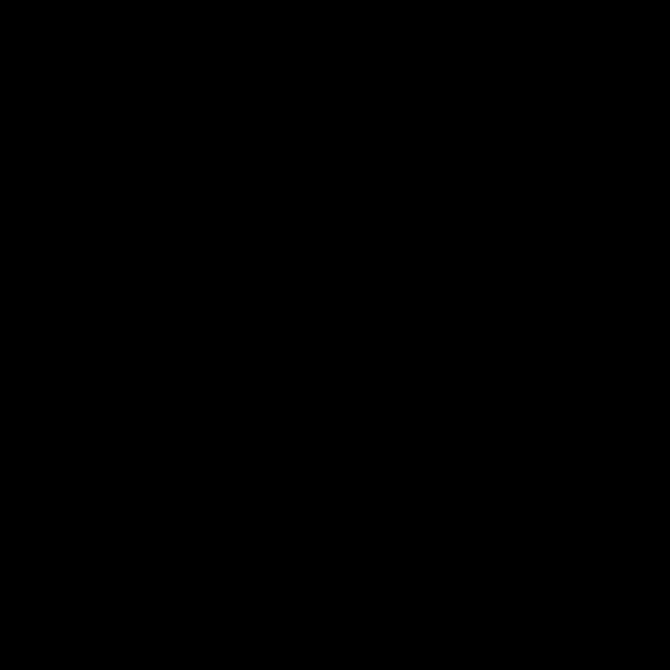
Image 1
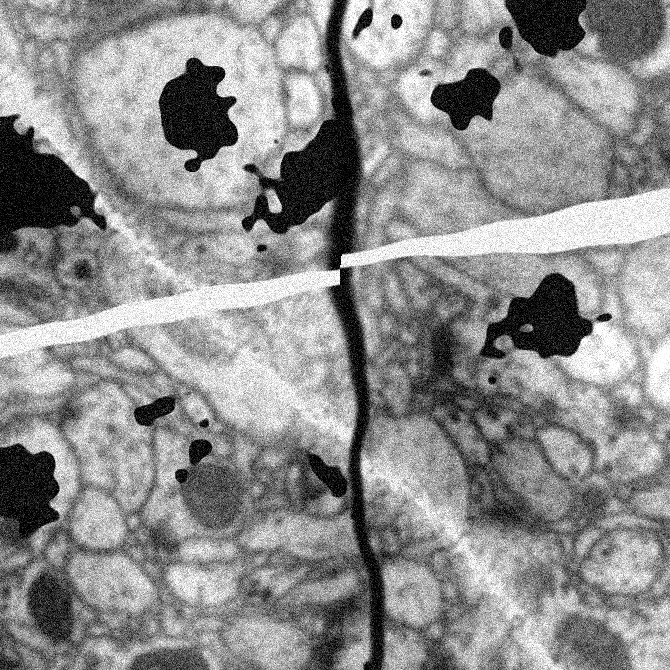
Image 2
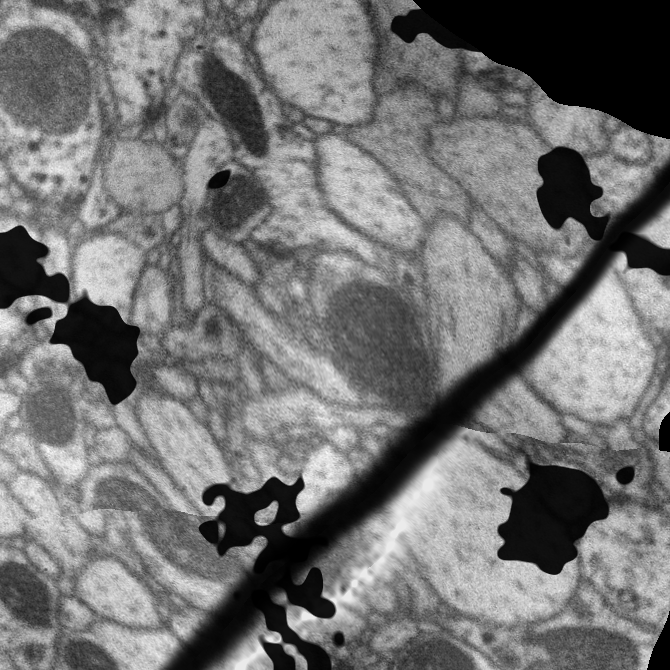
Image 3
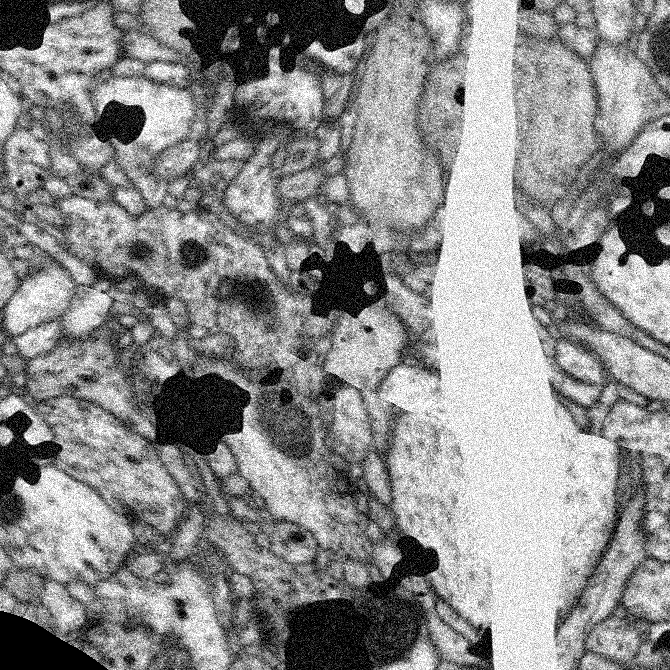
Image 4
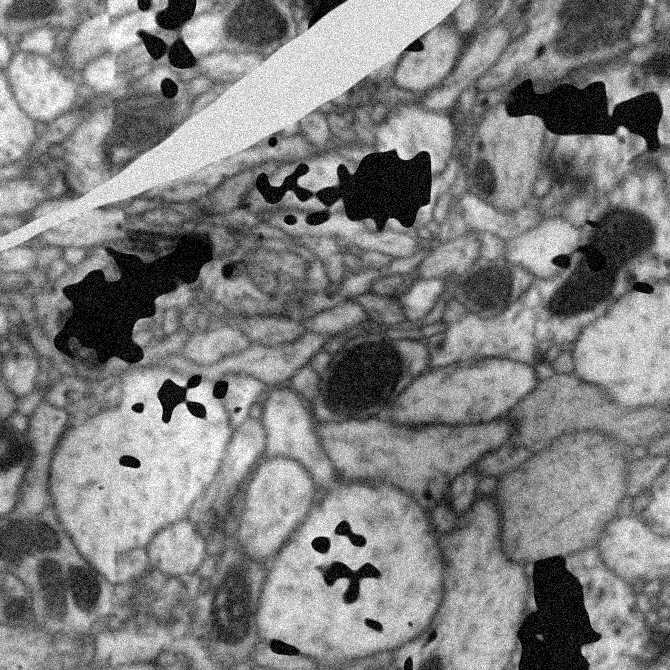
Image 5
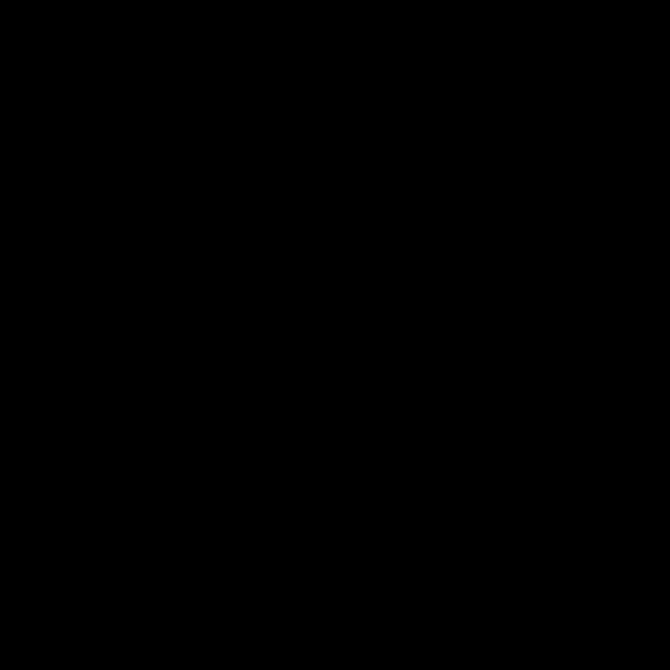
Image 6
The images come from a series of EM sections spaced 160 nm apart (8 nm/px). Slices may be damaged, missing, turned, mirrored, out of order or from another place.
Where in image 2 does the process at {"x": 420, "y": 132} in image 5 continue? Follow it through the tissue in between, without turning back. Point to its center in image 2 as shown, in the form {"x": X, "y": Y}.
{"x": 413, "y": 456}

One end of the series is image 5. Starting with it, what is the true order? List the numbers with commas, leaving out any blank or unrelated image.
5, 3, 2, 4

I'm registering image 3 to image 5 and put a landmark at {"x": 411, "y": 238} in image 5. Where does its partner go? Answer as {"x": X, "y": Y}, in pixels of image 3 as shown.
{"x": 183, "y": 293}

